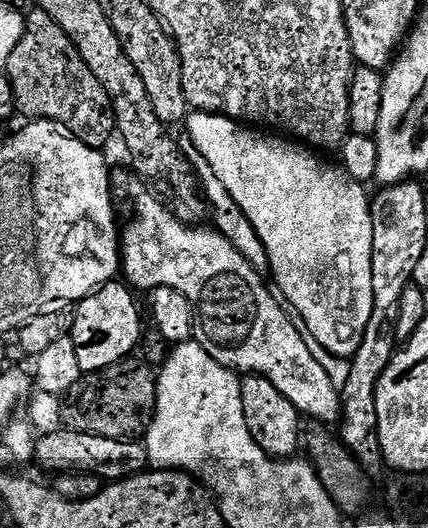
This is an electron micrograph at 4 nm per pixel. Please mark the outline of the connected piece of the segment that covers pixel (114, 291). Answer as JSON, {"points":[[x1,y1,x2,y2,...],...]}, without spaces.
{"points":[[111,282,83,298,73,309,74,321,69,338,76,346,83,373,99,372,133,353,130,351,142,336,142,316,133,295,135,293,125,283]]}

